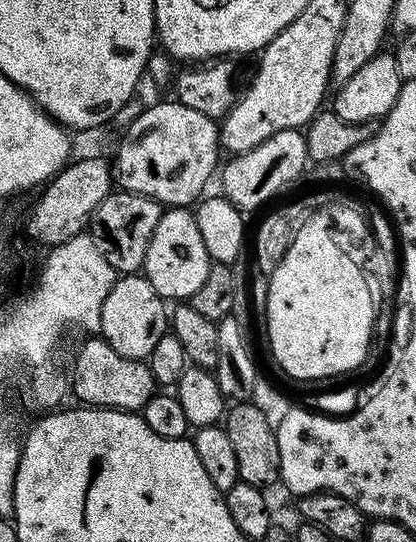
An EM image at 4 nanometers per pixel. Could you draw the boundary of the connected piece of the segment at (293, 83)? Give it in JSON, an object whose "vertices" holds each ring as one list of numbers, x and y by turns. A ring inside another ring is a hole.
{"vertices":[[279,33,269,41,265,49,261,50,262,62,258,65,258,74,250,85,247,93,243,92,238,98,238,104,228,111,228,115,220,121,220,145,227,154,237,155,246,153,252,147,264,143,269,137,275,137,285,129,301,130,310,124,315,113,323,108,322,100,326,97,326,89,331,88,330,68,333,55,330,49,318,49,318,53,310,53,310,57,286,57,286,37]]}

